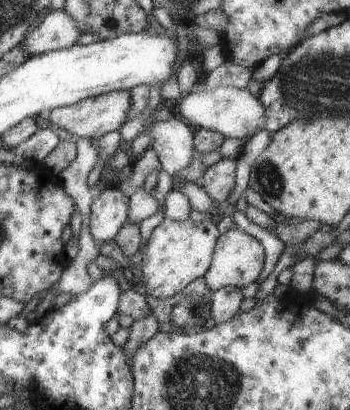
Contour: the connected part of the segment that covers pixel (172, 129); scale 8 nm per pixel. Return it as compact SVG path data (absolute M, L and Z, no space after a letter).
M176 114L165 121L147 123L145 133L149 135L149 146L157 154L160 169L173 175L183 170L194 152L194 128Z

